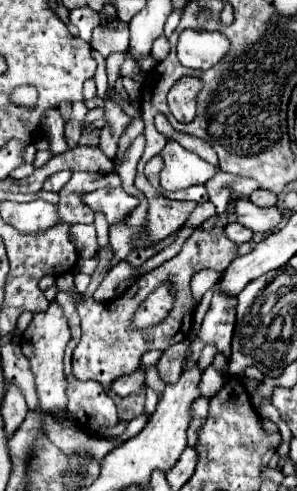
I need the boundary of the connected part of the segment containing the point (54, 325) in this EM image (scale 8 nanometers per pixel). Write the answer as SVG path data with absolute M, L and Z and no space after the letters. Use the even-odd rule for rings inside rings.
M50 302L46 312L34 314L32 324L26 328L22 334L22 352L30 360L32 374L36 378L36 388L38 388L38 398L40 398L40 408L44 414L52 414L52 408L64 408L68 398L66 398L66 376L64 376L64 348L70 342L70 330L68 330L68 320L64 316L64 310L60 308L58 302Z

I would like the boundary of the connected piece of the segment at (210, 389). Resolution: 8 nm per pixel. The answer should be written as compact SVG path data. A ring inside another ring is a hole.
M208 366L208 368L204 370L202 382L200 382L200 392L202 392L202 396L212 398L224 382L226 382L224 370L220 370L220 368L216 368L216 366Z

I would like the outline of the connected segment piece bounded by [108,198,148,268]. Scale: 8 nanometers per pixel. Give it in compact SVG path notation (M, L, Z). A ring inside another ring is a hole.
M140 198L140 206L134 210L132 218L128 218L128 222L124 222L124 226L109 227L109 242L112 252L114 252L114 258L108 268L114 268L132 250L132 246L128 246L128 238L132 238L132 234L136 234L136 230L140 230L140 226L144 226L146 204L148 202L144 202L144 198Z

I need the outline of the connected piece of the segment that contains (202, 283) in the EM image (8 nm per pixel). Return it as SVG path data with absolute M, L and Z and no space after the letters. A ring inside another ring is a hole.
M202 270L198 274L194 274L192 278L192 294L194 298L202 298L208 290L214 290L218 286L222 278L222 272L214 272L214 270Z

